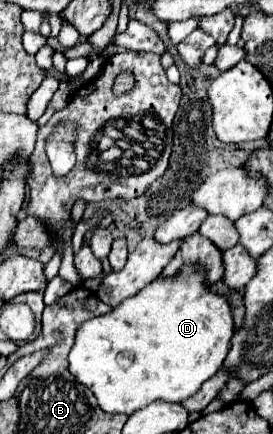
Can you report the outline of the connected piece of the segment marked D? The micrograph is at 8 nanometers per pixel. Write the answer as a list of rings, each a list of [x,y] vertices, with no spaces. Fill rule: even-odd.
[[[184,267],[184,275],[180,275],[180,279],[174,279],[172,283],[160,283],[160,279],[156,279],[134,297],[124,299],[104,317],[94,317],[82,323],[76,331],[76,343],[68,355],[68,369],[94,393],[102,411],[132,415],[132,411],[146,407],[156,399],[180,403],[194,395],[200,385],[222,367],[232,333],[234,325],[228,301],[222,295],[210,293],[196,269]]]

